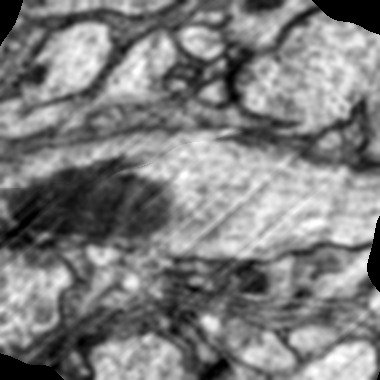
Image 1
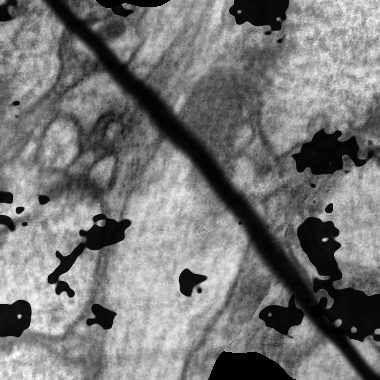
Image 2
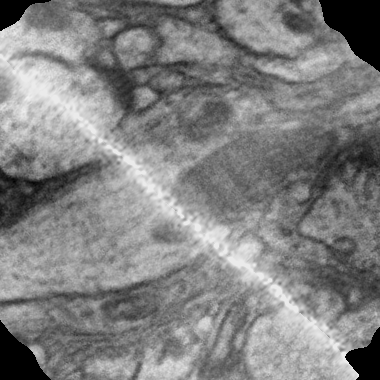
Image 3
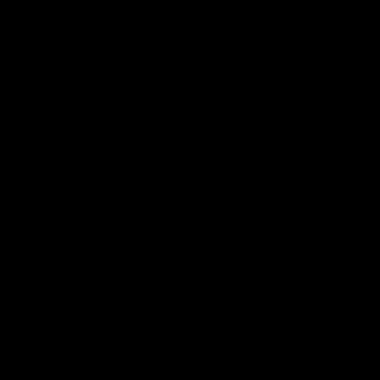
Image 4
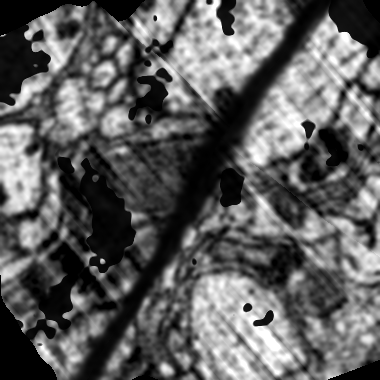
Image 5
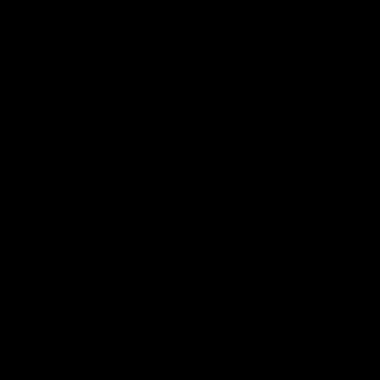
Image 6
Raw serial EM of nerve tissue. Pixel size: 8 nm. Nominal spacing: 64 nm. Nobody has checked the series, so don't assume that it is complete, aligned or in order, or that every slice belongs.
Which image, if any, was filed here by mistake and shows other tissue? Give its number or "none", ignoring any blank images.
none

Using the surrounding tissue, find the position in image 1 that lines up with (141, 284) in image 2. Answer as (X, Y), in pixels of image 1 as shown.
(269, 179)

